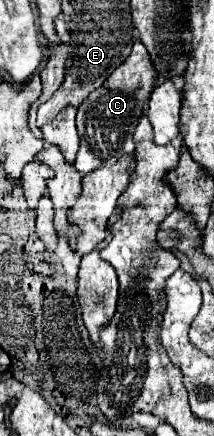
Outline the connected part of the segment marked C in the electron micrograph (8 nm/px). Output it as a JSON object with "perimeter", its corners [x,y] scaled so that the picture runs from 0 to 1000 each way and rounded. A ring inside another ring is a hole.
{"perimeter":[[[636,92],[607,128],[495,179],[495,188],[458,206],[421,211],[421,220],[374,239],[355,261],[374,344],[346,372],[374,399],[411,399],[467,381],[523,381],[561,358],[626,349],[626,294],[682,257],[682,234],[738,188],[738,165],[710,151],[720,147],[673,101]]]}

